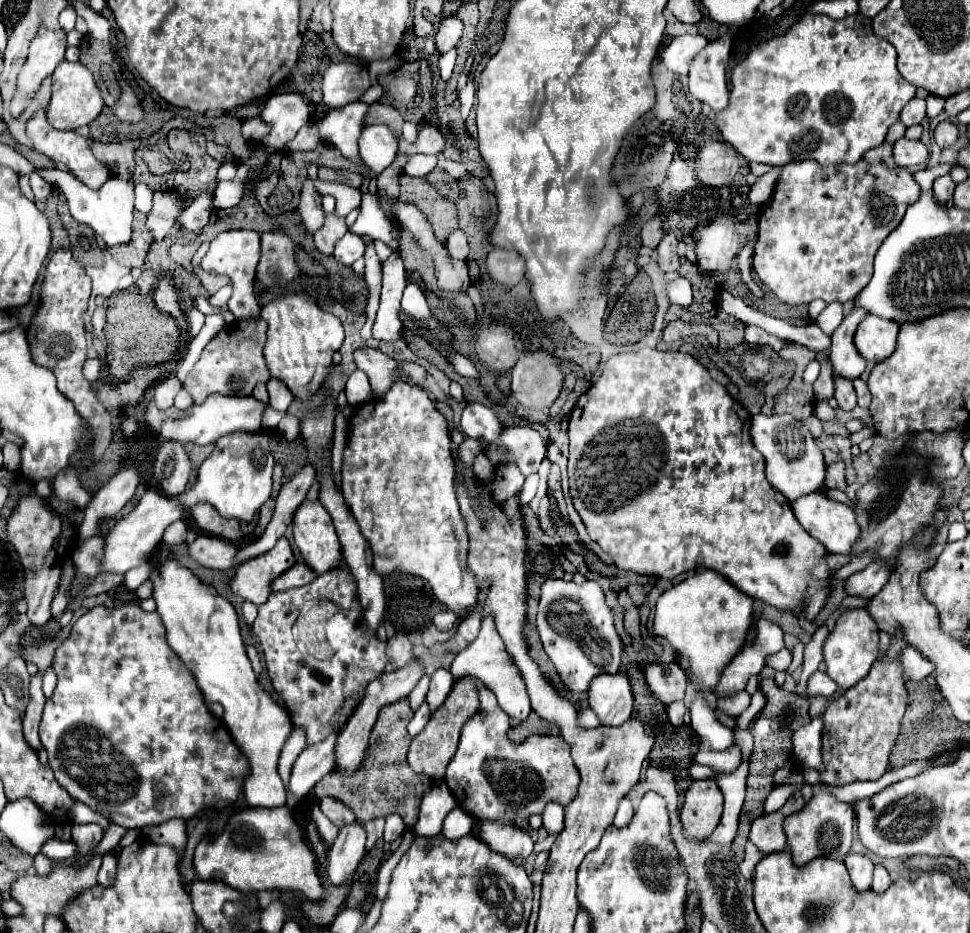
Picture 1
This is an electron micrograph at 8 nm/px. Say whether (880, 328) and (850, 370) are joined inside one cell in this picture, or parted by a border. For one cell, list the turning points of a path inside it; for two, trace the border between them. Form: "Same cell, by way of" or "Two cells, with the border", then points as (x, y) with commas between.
Two cells, with the border (866, 362), (856, 350), (853, 337), (859, 323), (868, 314)

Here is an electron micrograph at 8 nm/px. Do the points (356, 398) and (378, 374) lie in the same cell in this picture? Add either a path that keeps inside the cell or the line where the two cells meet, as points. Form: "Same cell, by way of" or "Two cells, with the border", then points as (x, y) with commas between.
Two cells, with the border (357, 368), (362, 369), (367, 374), (367, 377), (370, 381), (371, 389), (373, 390), (374, 398)

